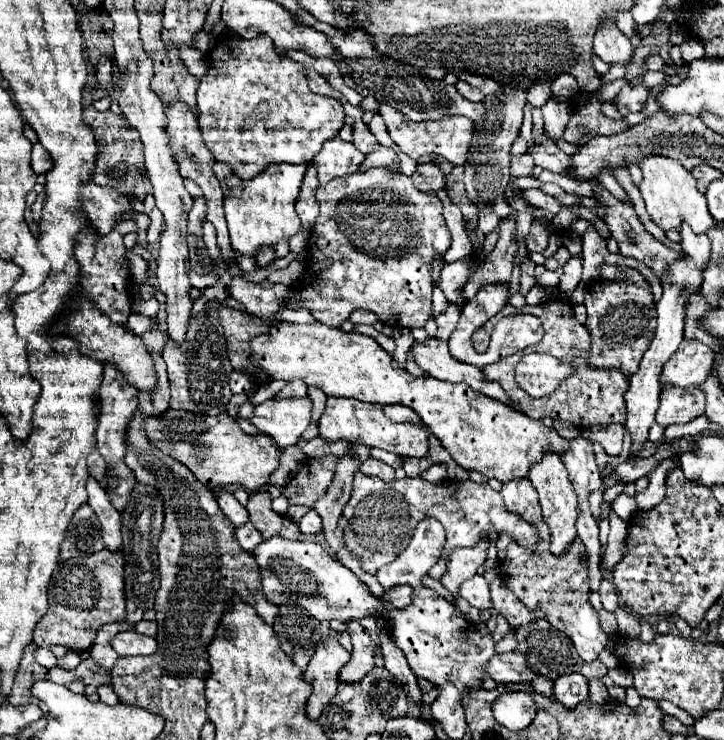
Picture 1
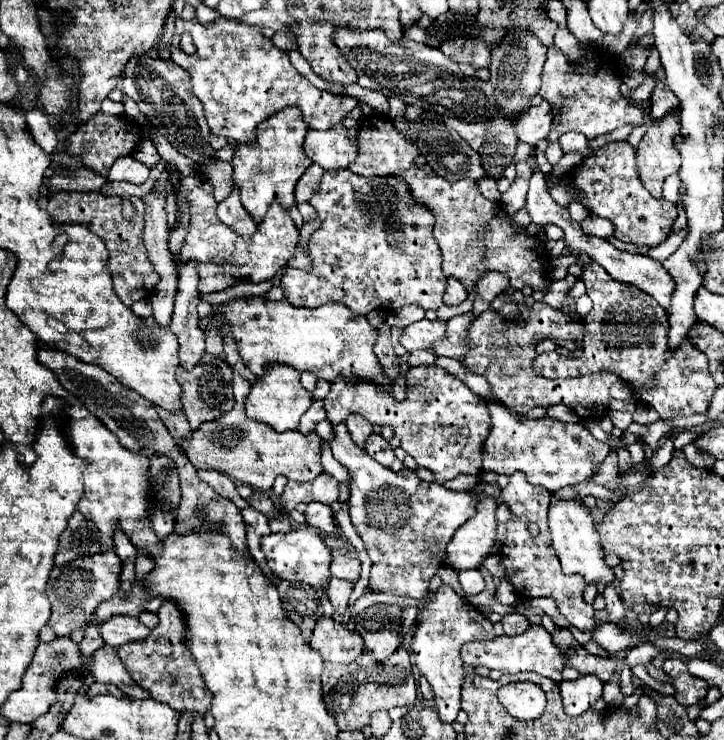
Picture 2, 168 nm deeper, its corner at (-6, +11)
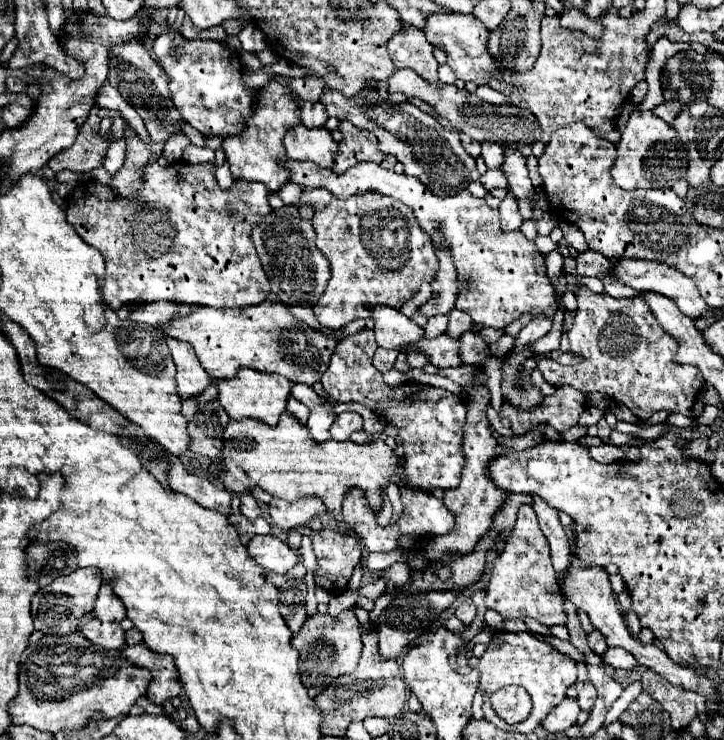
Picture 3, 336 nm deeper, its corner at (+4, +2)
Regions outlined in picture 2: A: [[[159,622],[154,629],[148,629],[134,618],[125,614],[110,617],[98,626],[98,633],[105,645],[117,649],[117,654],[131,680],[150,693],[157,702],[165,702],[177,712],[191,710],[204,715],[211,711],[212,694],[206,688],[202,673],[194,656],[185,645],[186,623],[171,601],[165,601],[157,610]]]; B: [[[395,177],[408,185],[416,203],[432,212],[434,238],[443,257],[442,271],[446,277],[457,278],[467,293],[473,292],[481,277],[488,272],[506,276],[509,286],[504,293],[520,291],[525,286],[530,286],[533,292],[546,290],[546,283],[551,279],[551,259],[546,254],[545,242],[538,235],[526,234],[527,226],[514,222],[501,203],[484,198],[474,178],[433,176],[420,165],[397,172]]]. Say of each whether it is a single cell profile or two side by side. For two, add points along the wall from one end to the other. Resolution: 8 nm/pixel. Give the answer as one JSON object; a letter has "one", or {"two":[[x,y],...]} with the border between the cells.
{"A":{"two":[[150,629],[143,638],[123,643],[117,649]]},"B":"one"}

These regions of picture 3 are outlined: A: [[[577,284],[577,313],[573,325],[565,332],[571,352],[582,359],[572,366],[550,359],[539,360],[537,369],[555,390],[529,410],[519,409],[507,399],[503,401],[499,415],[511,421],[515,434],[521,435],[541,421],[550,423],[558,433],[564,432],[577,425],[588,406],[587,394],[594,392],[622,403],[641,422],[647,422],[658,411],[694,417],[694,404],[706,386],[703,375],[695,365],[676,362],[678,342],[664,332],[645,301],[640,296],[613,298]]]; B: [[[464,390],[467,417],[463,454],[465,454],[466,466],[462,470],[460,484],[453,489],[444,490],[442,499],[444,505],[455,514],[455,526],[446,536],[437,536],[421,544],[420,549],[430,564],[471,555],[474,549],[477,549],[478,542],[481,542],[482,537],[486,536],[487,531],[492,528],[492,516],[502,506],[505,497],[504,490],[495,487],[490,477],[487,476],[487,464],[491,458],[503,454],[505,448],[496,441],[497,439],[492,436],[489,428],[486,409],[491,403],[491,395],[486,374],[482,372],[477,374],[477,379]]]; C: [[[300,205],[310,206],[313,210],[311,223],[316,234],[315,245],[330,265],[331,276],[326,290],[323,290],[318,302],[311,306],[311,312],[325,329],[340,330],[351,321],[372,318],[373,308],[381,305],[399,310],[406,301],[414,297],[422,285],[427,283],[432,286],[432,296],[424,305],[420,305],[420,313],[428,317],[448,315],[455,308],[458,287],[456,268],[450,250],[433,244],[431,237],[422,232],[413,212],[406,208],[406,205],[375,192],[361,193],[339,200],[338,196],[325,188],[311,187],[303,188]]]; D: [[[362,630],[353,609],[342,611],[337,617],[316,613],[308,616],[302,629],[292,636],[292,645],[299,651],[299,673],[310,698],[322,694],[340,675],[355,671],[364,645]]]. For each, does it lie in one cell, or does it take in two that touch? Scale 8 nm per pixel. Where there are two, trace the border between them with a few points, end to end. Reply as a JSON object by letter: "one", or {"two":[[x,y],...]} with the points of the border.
{"A":{"two":[[555,386],[568,384],[587,393]]},"B":"one","C":{"two":[[434,244],[433,247],[437,256],[438,266],[437,275],[431,281],[431,284]]},"D":"one"}

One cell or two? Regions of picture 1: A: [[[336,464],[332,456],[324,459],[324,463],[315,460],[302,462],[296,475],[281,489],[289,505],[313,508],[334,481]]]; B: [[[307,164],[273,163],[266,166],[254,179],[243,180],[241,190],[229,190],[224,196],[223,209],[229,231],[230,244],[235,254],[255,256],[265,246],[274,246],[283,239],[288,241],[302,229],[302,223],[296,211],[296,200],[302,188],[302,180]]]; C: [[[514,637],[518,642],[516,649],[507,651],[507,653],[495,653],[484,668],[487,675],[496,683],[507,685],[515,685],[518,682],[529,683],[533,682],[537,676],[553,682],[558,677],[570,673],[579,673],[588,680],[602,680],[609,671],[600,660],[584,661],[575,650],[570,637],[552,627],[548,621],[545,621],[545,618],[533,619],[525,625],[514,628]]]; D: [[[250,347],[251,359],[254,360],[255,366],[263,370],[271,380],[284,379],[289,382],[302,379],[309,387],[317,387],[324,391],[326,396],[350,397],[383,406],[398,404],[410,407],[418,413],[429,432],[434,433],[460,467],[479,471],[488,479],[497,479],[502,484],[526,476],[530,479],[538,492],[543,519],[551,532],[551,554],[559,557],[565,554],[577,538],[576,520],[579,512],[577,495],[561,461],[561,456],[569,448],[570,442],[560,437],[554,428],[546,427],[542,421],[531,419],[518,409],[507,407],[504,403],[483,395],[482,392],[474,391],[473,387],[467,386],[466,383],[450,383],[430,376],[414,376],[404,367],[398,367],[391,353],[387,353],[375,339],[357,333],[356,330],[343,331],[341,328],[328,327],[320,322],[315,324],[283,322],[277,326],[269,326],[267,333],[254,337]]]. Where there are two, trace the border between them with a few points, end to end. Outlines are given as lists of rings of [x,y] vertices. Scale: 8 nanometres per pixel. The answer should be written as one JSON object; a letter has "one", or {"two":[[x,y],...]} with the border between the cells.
{"A":"one","B":"one","C":{"two":[[514,650],[522,653],[525,662],[537,675]]},"D":{"two":[[560,456],[548,449],[528,469],[527,476]]}}

